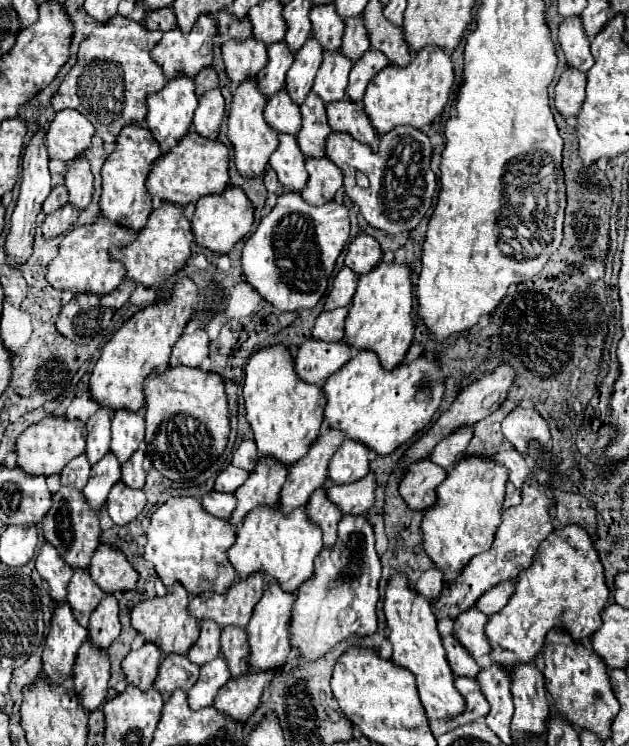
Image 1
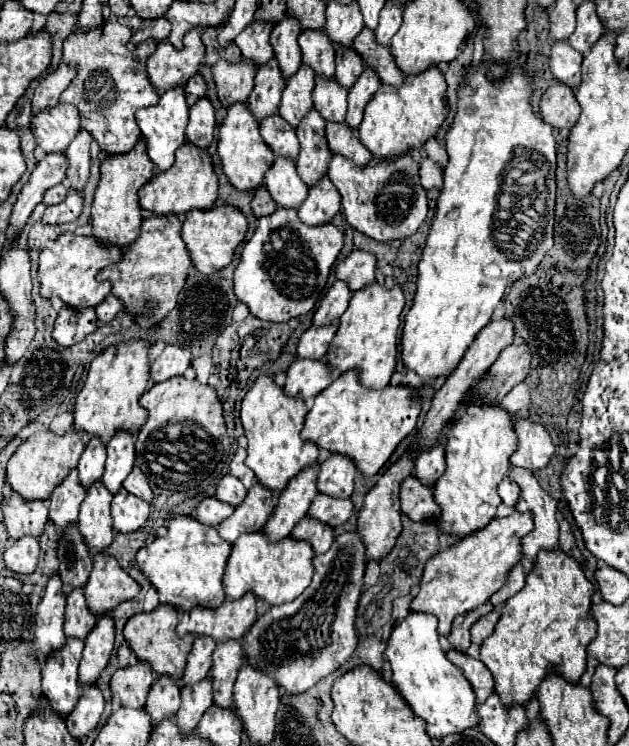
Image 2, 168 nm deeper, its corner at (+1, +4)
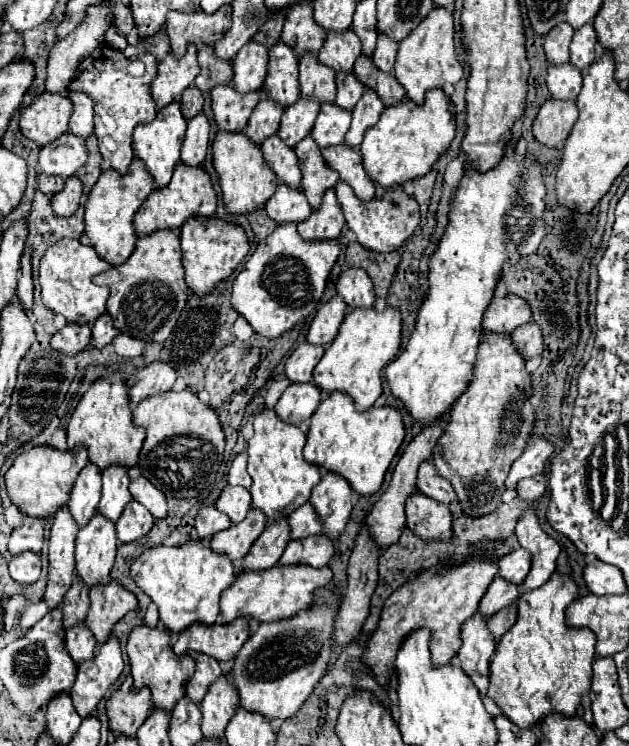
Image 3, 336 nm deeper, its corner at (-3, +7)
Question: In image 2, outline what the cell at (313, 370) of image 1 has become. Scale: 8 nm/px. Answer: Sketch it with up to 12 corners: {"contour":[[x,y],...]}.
{"contour":[[294,359],[284,391],[314,397],[332,383],[326,361]]}

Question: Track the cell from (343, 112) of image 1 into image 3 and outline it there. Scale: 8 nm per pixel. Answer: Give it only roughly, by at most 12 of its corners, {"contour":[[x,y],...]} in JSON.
{"contour":[[346,144],[322,150],[360,200],[376,186],[364,172],[360,152]]}

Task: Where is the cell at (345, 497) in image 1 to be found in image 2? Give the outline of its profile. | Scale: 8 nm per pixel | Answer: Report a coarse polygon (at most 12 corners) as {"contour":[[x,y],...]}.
{"contour":[[320,493],[308,515],[338,527],[354,513],[352,499]]}

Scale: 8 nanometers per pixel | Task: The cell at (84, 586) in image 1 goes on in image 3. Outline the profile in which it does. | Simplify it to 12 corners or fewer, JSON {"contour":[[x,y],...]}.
{"contour":[[84,622],[66,630],[76,666],[94,658],[96,640]]}

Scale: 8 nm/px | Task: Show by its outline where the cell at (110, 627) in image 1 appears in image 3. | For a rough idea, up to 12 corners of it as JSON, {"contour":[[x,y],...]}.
{"contour":[[112,636],[78,668],[70,698],[80,718],[120,678],[124,662]]}

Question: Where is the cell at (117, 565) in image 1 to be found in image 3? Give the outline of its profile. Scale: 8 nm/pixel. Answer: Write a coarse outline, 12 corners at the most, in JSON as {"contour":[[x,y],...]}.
{"contour":[[116,582],[90,590],[86,626],[98,646],[114,624],[138,608]]}

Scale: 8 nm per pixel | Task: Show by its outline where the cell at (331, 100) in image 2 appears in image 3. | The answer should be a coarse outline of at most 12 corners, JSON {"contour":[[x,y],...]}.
{"contour":[[322,104],[312,130],[318,148],[342,144],[348,110]]}

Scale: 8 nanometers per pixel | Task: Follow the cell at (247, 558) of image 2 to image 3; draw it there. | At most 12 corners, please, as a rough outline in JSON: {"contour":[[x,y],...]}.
{"contour":[[330,568],[238,574],[218,624],[278,622],[314,606]]}

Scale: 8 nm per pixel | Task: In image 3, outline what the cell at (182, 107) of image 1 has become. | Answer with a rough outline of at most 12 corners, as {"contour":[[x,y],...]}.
{"contour":[[178,102],[134,130],[134,158],[156,188],[180,160],[186,120]]}

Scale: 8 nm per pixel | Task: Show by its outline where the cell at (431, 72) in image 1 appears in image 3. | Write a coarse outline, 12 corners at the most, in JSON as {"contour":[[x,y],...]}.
{"contour":[[442,90],[388,106],[360,146],[390,188],[428,174],[456,124]]}

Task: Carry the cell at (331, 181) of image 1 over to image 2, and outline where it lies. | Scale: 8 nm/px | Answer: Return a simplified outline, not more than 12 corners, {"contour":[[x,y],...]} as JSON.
{"contour":[[328,177],[308,189],[298,217],[306,225],[332,221],[340,193]]}

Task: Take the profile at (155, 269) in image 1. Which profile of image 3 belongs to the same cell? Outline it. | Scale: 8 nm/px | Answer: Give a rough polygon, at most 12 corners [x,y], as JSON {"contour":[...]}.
{"contour":[[178,234],[138,238],[110,288],[118,332],[164,342],[188,298]]}

